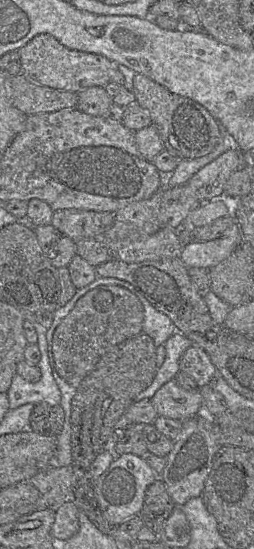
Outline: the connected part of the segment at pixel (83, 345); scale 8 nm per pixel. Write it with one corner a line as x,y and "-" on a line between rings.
101,285
81,297
53,334
52,353
60,377
77,388
112,347
143,332
144,308
130,290

